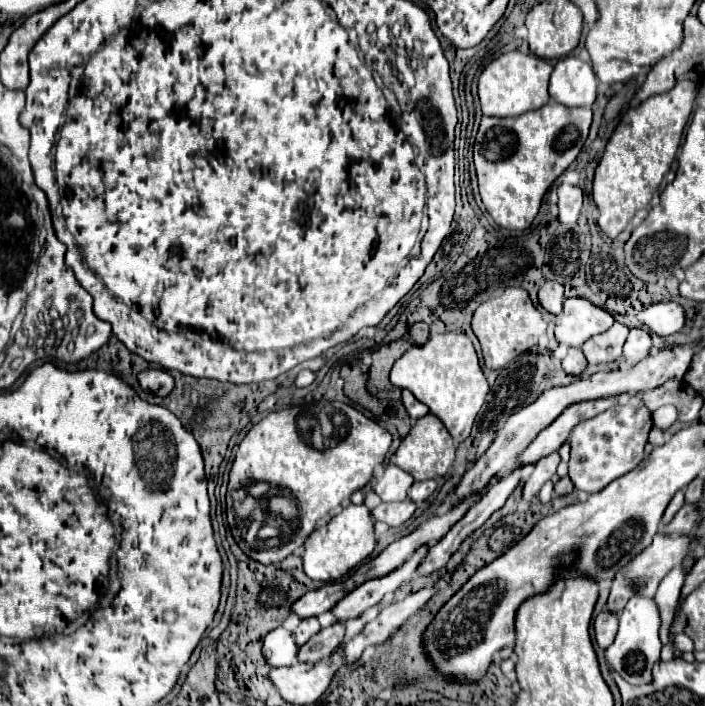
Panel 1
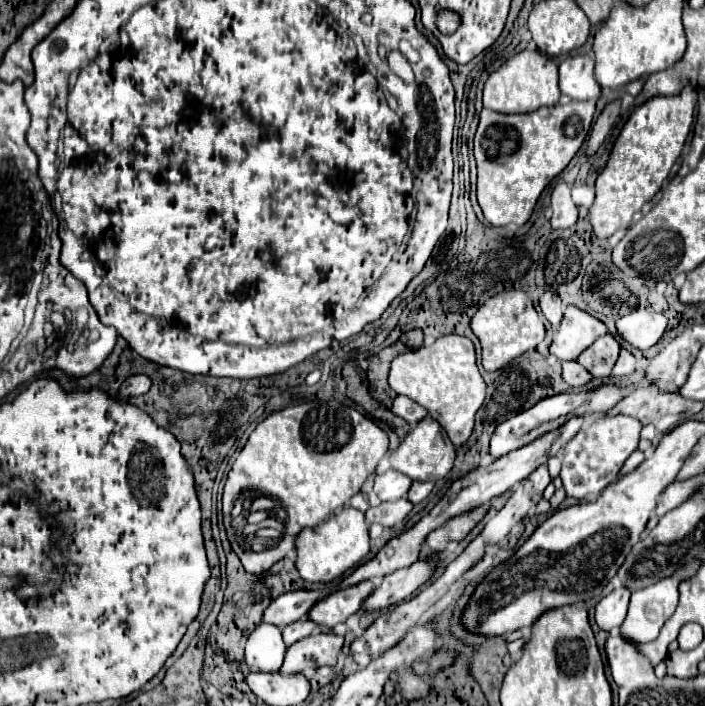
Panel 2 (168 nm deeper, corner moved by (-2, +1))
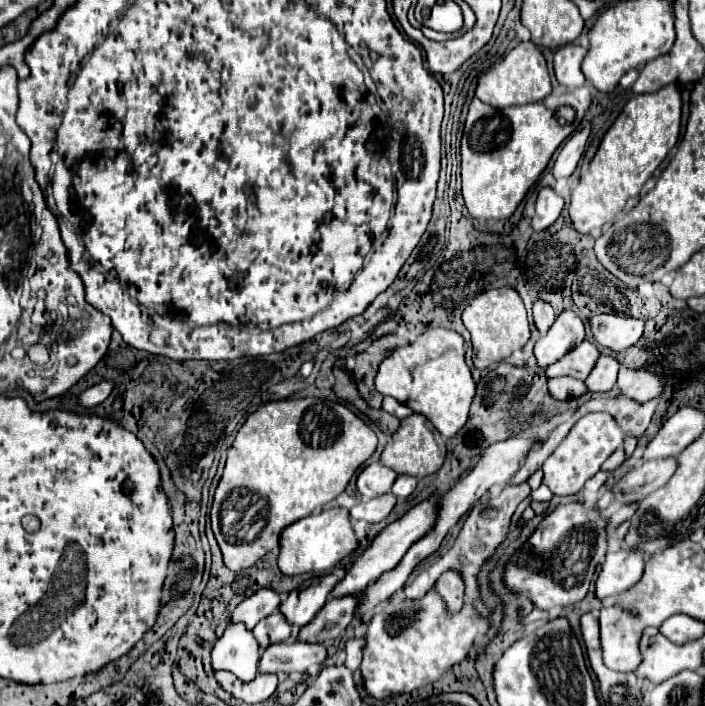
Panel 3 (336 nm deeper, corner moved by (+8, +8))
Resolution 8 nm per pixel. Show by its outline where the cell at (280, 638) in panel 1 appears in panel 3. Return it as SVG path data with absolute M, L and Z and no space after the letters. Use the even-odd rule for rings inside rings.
M231 624L211 650L215 670L229 670L237 678L249 682L259 672L261 646L247 626Z

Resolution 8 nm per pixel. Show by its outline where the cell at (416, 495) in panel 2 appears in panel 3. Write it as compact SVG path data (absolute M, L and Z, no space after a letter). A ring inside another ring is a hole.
M399 476L391 488L391 492L397 496L397 498L407 498L411 496L411 492L415 490L417 486L417 480L413 476Z

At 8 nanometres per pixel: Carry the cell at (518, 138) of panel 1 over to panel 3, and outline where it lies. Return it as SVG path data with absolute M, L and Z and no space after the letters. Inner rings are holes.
M587 86L511 108L493 108L473 98L461 138L461 182L469 214L481 220L507 220L547 168L553 152L577 130L589 104Z

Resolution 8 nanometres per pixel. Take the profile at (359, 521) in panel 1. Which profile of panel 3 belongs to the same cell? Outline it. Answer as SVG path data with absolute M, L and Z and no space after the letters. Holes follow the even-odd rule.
M341 506L323 510L321 514L297 520L283 530L281 552L279 552L279 570L287 576L323 572L323 570L329 570L333 564L337 564L341 558L353 554L357 546L359 546L359 542L351 528L349 510L341 508Z

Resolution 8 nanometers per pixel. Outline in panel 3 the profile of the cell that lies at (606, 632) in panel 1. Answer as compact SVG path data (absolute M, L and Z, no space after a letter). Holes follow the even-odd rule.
M623 548L615 554L607 554L603 570L595 582L595 594L599 600L613 598L633 588L643 576L643 552Z

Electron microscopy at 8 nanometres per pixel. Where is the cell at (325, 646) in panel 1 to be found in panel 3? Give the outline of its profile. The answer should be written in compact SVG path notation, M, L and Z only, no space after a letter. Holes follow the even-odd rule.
M279 642L265 648L259 668L261 672L305 672L311 664L323 664L327 660L327 648L309 642Z

